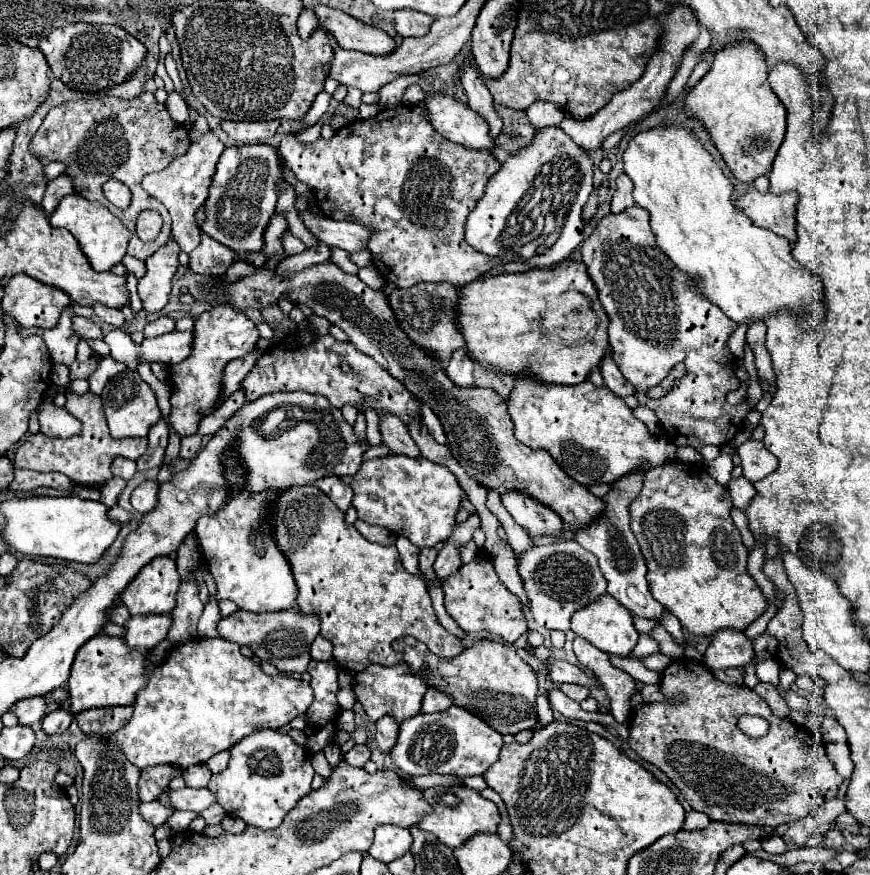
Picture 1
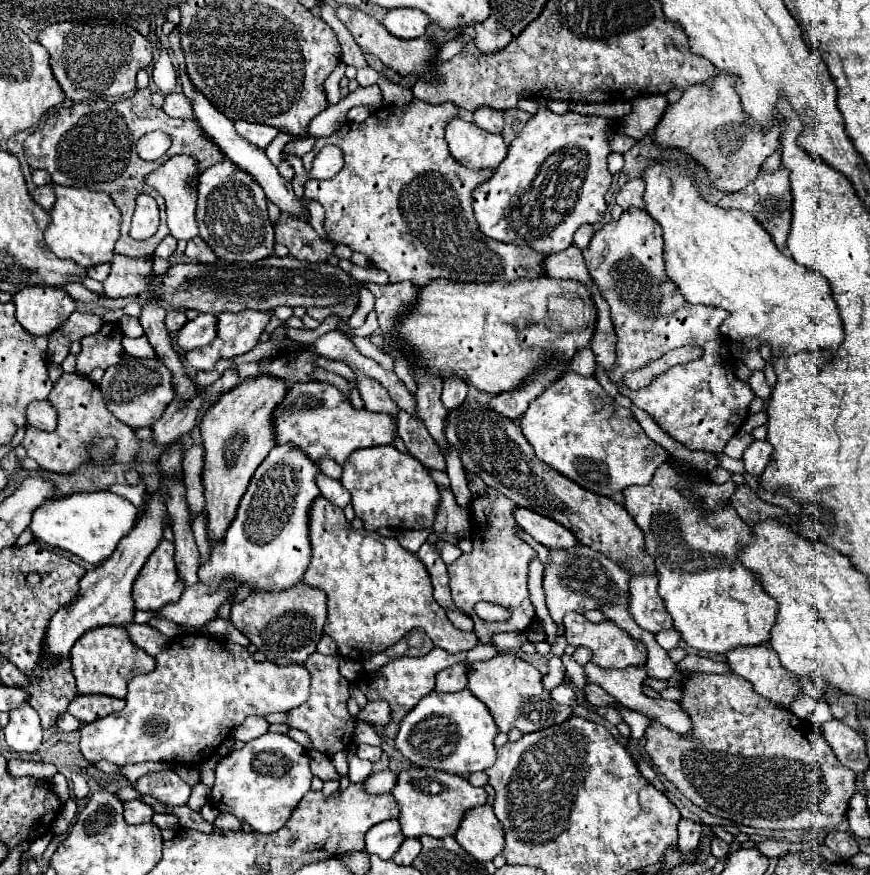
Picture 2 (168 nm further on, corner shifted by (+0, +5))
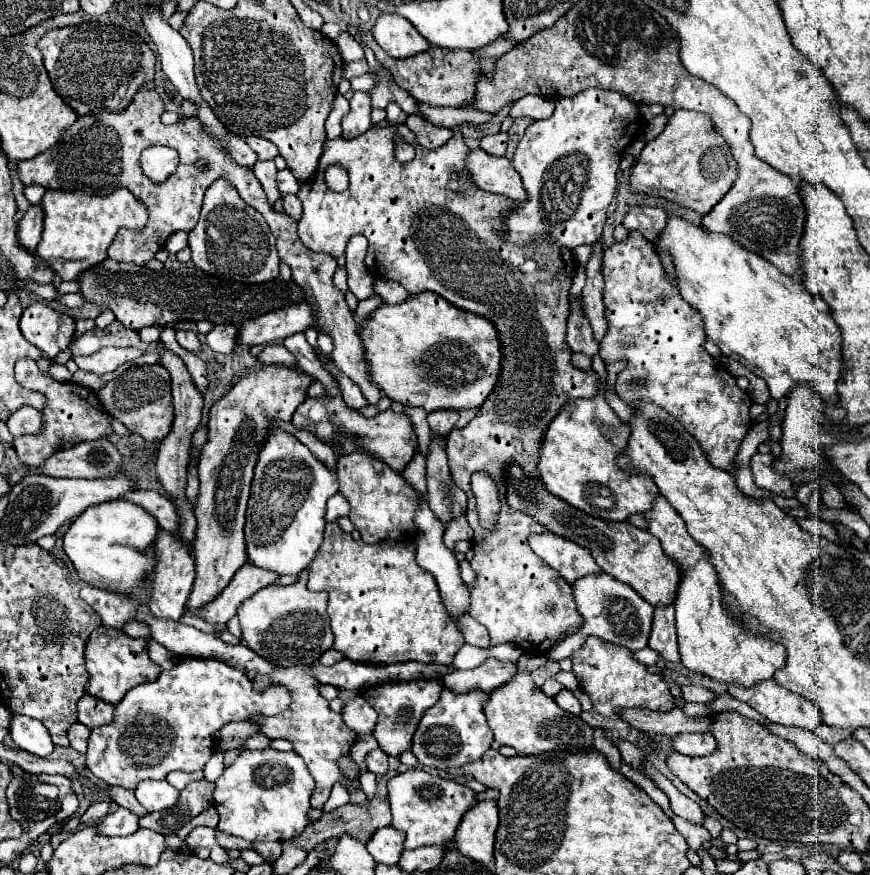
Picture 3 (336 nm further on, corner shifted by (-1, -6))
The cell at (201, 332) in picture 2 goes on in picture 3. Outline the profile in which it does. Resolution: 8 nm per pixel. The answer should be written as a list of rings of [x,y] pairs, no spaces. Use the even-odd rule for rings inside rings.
[[[215,324],[213,330],[205,336],[205,342],[211,346],[213,352],[233,354],[239,346],[237,336],[239,336],[237,324]]]

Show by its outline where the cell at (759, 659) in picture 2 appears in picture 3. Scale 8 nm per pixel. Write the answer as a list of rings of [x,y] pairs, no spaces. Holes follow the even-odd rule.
[[[765,680],[765,684],[757,684],[757,688],[729,688],[729,694],[775,724],[817,732],[823,722],[821,710],[817,710],[815,704],[809,704],[803,696],[785,692],[775,680]]]

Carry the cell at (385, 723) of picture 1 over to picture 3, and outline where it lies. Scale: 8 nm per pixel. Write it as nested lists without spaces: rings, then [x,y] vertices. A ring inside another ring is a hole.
[[[357,696],[343,704],[341,718],[357,734],[371,734],[371,728],[377,722],[377,712],[361,696]]]

